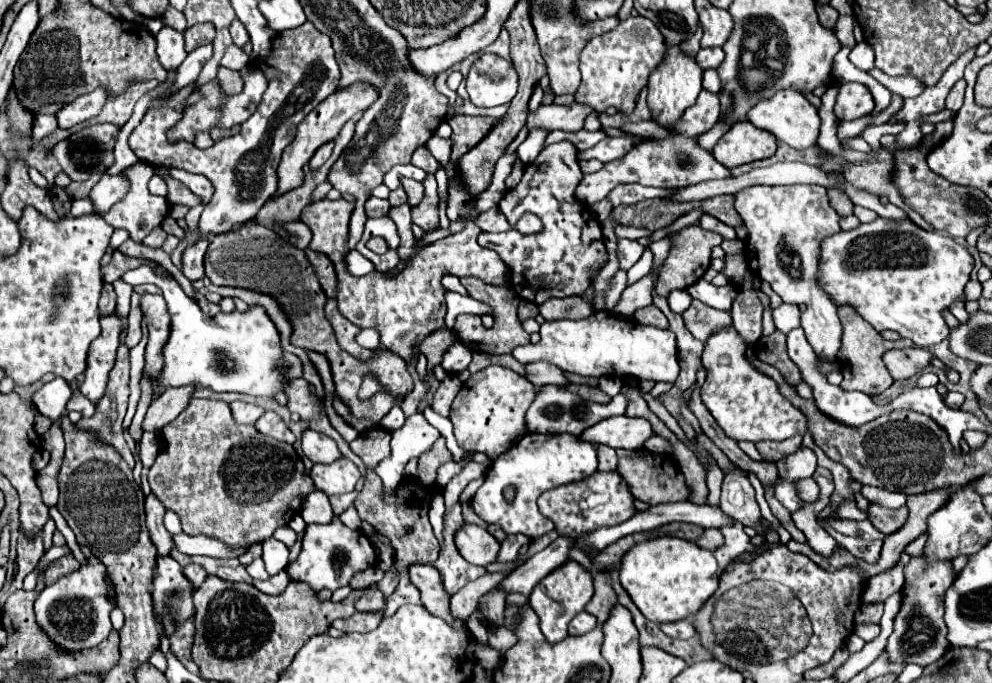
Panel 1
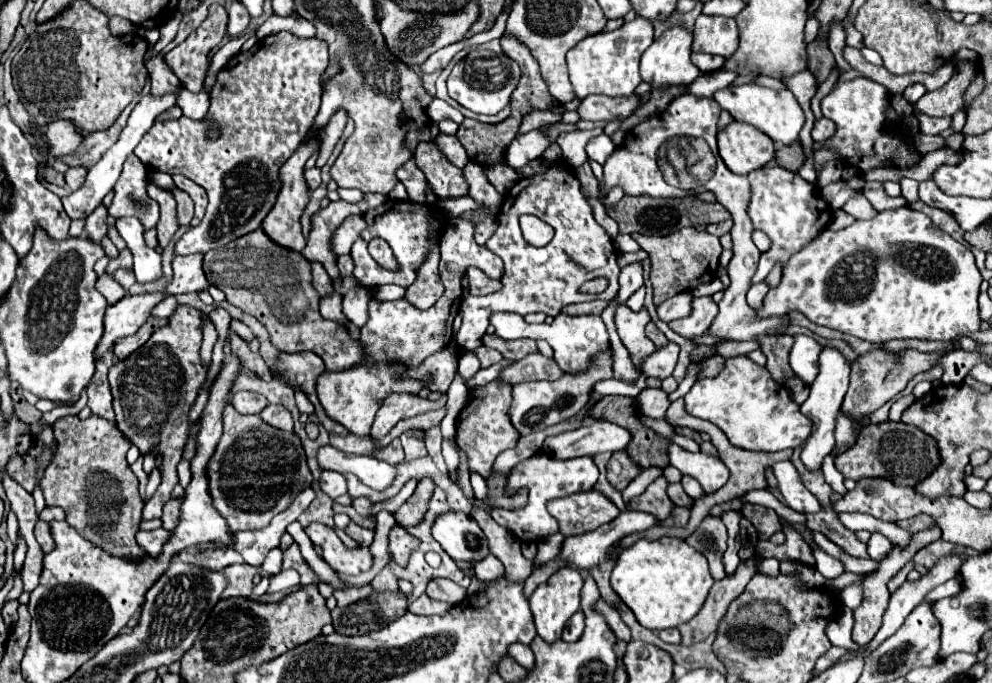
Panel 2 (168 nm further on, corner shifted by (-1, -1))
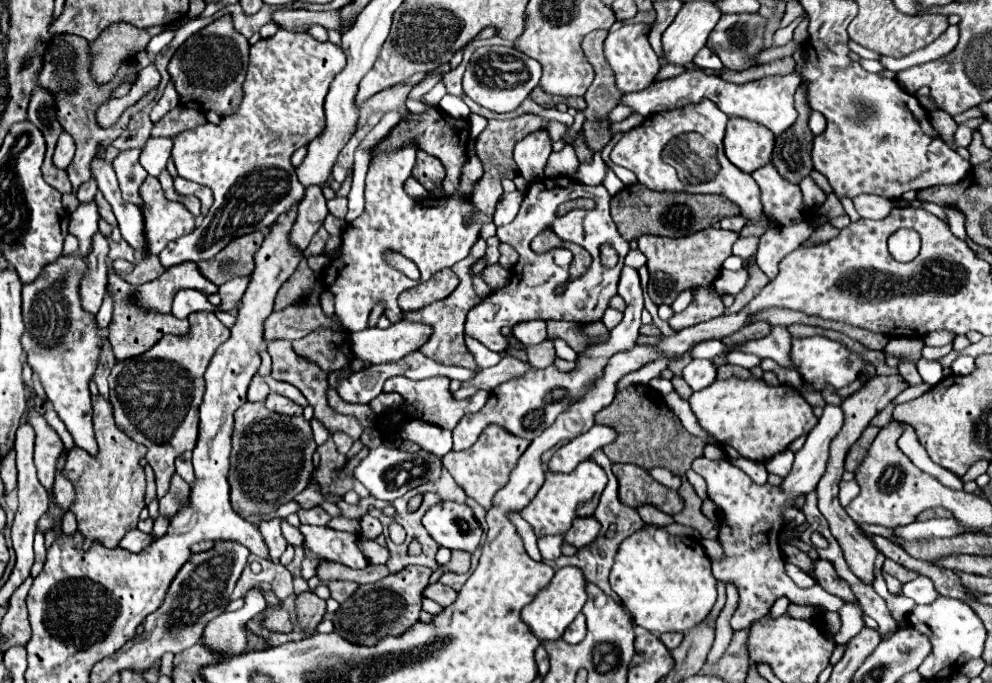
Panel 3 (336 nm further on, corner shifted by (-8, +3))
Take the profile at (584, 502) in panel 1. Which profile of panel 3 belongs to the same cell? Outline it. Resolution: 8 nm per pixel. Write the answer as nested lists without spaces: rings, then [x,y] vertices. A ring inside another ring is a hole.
[[[576,518],[572,528],[564,534],[564,542],[576,548],[584,548],[598,536],[598,530],[600,524],[596,518]]]

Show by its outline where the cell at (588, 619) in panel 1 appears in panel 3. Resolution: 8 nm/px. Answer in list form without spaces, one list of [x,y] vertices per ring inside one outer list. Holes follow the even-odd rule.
[[[578,614],[576,620],[566,628],[562,640],[568,644],[578,644],[584,640],[584,636],[586,636],[586,620],[584,620],[584,614]]]

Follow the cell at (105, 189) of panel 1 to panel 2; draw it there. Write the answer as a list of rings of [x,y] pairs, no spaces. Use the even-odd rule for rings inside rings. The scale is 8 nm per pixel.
[[[105,204],[97,206],[95,212],[91,212],[87,216],[87,222],[85,222],[85,234],[93,240],[93,242],[101,242],[101,238],[107,234],[107,208]]]

